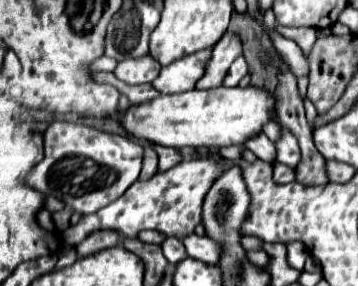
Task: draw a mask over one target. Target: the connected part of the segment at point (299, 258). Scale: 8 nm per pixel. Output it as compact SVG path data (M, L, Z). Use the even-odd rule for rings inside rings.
M287 242L287 258L289 258L289 264L297 270L303 270L303 264L305 264L305 258L307 258L307 248L303 246L303 242Z

